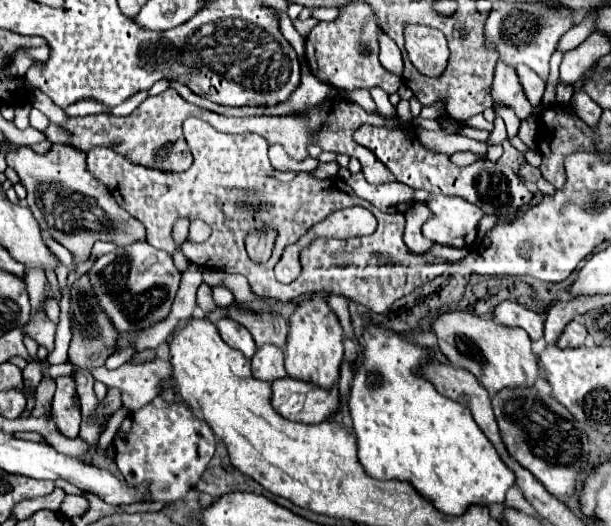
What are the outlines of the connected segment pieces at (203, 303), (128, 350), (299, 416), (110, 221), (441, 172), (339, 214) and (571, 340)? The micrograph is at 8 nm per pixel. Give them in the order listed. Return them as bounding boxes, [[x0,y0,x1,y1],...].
[[197,282,219,314],[105,344,136,368],[271,376,341,424],[7,144,145,264],[353,124,533,218],[283,206,377,258],[557,320,587,348]]

